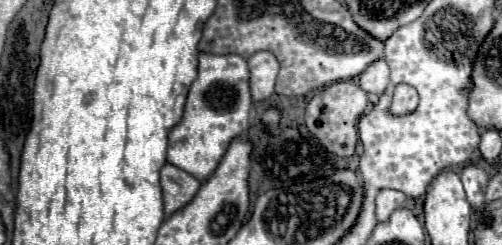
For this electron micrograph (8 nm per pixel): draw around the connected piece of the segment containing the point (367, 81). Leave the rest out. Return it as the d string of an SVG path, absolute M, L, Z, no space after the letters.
M380 58L372 62L358 78L360 78L360 86L364 92L382 94L388 86L388 64Z

